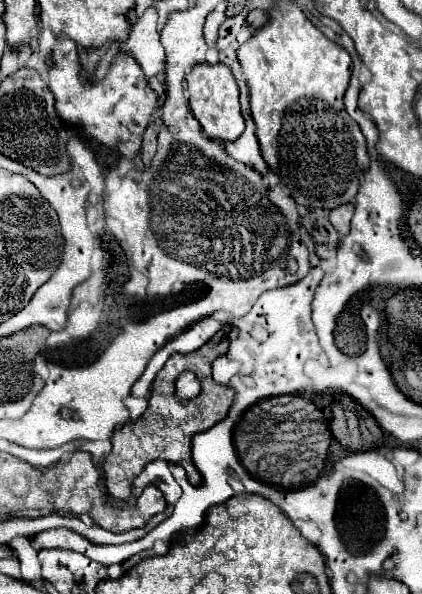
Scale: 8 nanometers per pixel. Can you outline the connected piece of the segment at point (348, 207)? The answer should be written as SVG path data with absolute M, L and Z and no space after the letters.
M344 204L344 206L338 206L330 212L330 222L340 234L348 234L352 216L354 216L354 204Z

